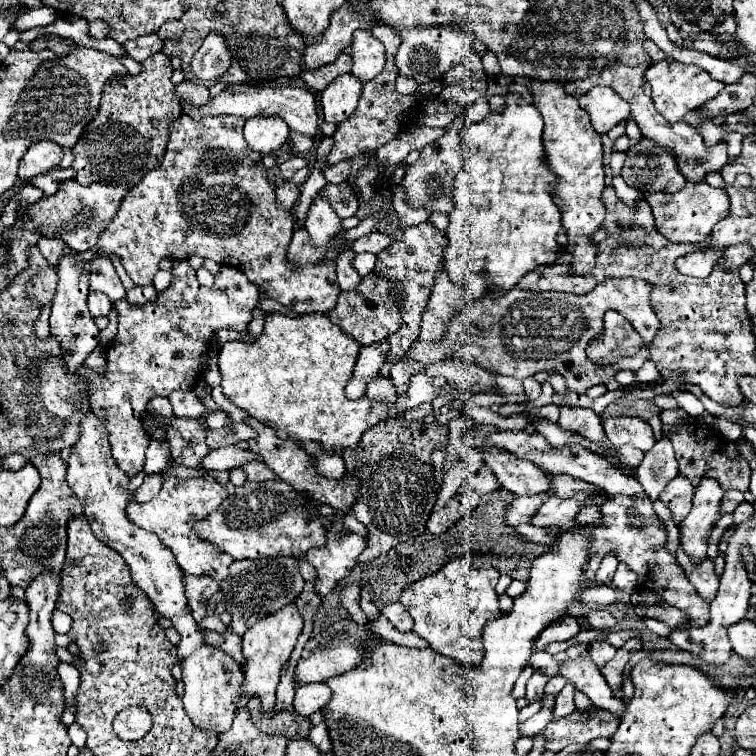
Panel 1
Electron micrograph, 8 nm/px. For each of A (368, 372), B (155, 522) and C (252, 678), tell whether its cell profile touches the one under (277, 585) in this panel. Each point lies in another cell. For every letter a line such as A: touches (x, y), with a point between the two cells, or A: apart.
A: apart
B: touches (228, 572)
C: touches (267, 616)

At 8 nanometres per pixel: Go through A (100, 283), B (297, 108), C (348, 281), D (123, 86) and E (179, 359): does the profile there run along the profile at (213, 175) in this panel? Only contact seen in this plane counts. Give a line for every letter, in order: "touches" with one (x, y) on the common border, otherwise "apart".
A: touches (104, 256)
B: touches (213, 116)
C: touches (336, 273)
D: touches (163, 154)
E: touches (245, 275)

